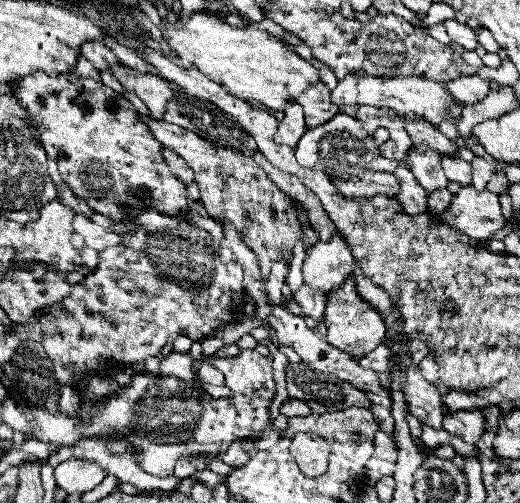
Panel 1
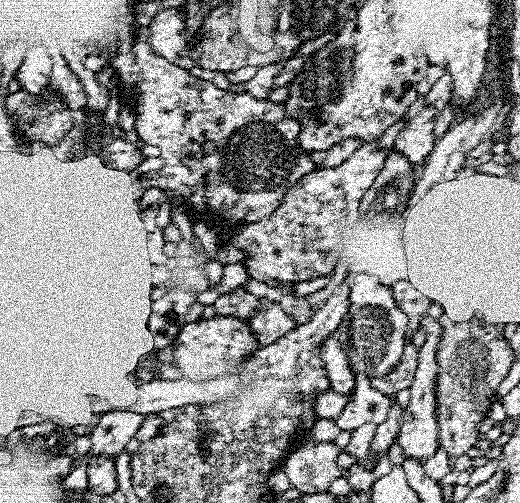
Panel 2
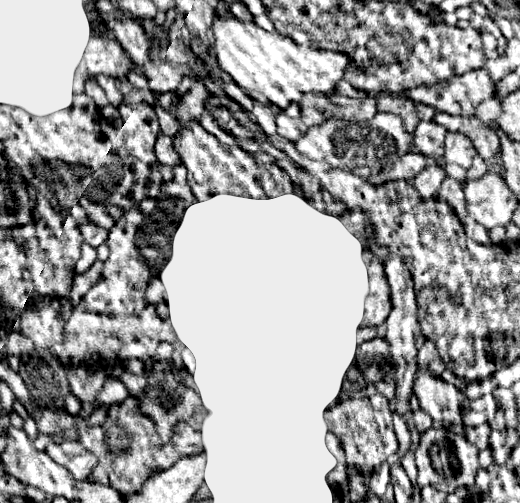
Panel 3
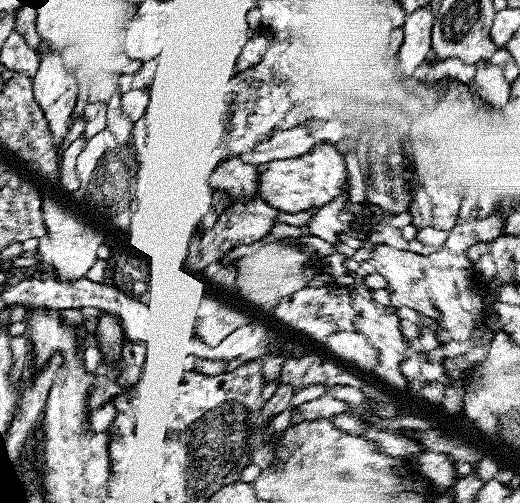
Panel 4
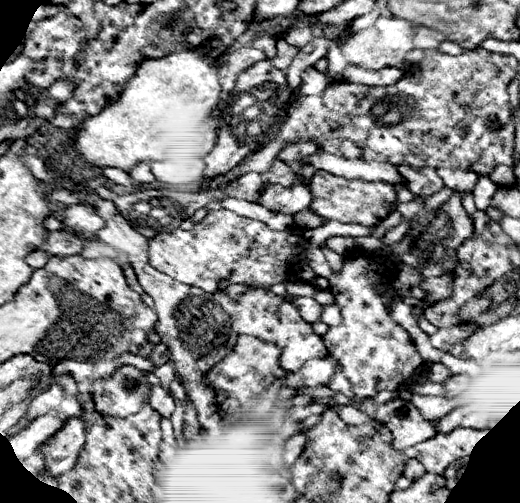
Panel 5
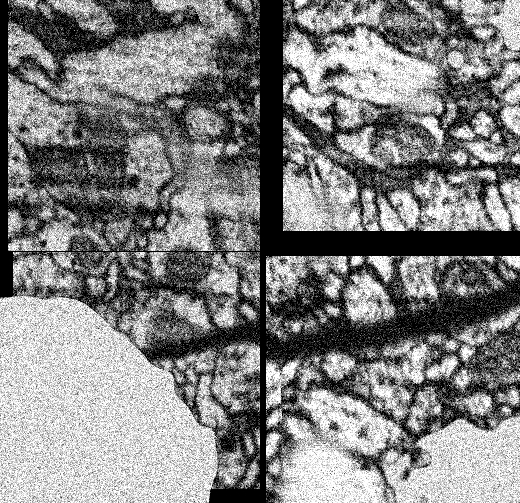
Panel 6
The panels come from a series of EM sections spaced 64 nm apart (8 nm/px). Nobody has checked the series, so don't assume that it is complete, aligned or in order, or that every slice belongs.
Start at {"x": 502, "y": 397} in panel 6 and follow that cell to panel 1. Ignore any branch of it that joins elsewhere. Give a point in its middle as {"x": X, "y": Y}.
{"x": 469, "y": 426}

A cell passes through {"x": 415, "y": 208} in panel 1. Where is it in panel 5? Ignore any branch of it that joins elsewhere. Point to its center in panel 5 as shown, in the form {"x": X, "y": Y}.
{"x": 313, "y": 82}

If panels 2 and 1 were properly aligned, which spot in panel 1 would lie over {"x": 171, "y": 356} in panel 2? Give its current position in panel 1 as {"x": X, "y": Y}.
{"x": 359, "y": 354}

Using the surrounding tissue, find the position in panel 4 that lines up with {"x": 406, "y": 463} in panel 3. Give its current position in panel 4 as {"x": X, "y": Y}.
{"x": 472, "y": 74}

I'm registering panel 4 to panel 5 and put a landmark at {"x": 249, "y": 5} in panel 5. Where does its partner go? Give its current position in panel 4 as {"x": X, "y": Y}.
{"x": 41, "y": 112}

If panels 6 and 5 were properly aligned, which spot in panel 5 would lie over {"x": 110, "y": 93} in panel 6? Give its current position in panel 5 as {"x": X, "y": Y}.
{"x": 26, "y": 261}

